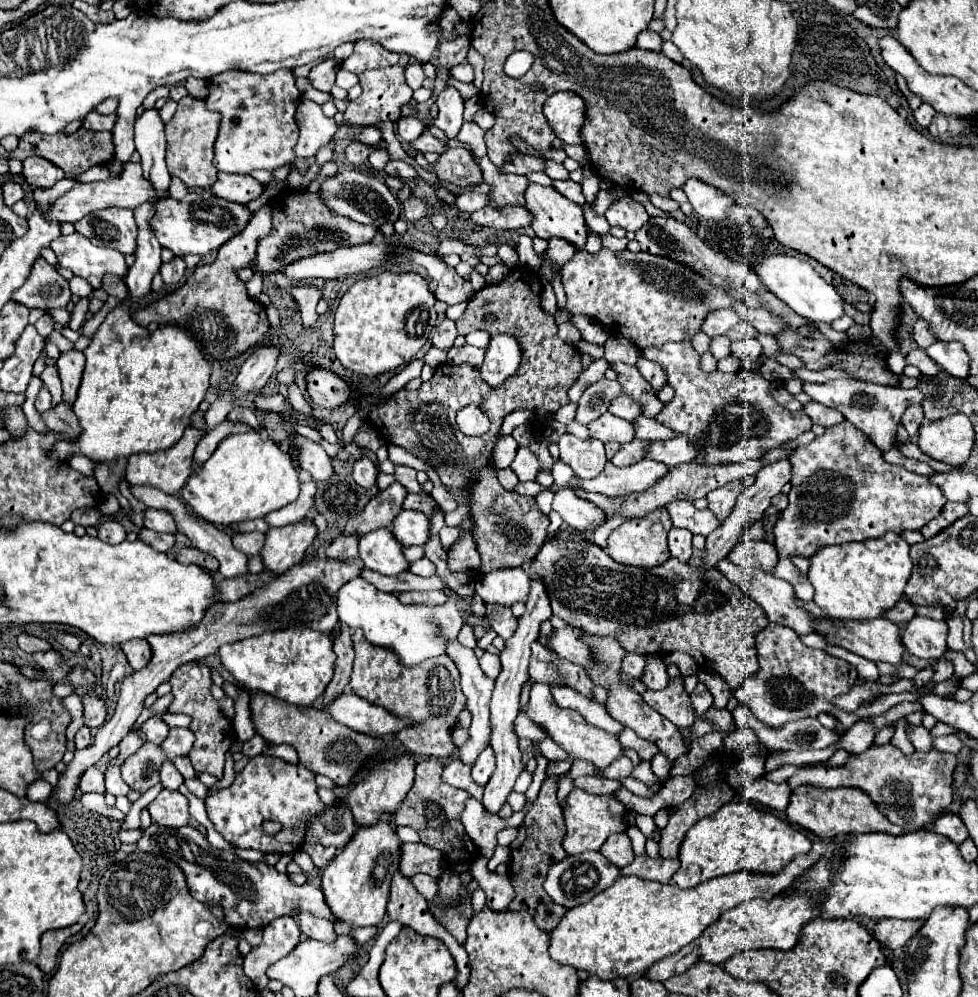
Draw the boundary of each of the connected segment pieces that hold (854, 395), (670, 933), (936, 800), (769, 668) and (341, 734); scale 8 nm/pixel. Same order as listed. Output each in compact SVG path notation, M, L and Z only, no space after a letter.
M838 379L838 381L828 381L828 383L804 383L804 391L818 403L832 407L840 411L850 423L854 423L860 431L864 431L872 443L888 451L894 447L894 431L902 425L902 413L906 407L920 403L924 395L918 389L900 389L900 387L886 387L886 385L876 385L876 383L866 383L860 379Z
M840 841L814 843L808 855L796 857L790 865L786 865L786 871L778 875L738 871L724 877L714 877L686 891L656 881L642 881L638 877L620 877L598 897L566 913L560 925L550 933L550 957L562 965L576 967L604 981L630 977L636 973L640 975L652 963L678 953L684 945L700 937L710 923L718 921L722 911L728 911L730 907L754 897L770 899L772 895L788 889L820 857L830 857L836 843Z
M882 745L882 747L868 747L862 755L852 757L844 767L838 769L824 769L824 767L806 767L800 769L796 775L788 779L788 785L796 789L798 785L816 785L816 787L858 787L866 791L878 805L880 811L896 825L904 829L922 829L926 823L934 821L940 811L944 811L950 801L952 801L952 771L956 767L956 757L954 755L938 755L938 751L930 753L914 753L914 755L904 755L900 749L894 745Z
M770 623L756 635L756 651L760 671L750 675L734 693L764 725L778 729L788 721L802 717L818 717L822 711L834 709L834 697L846 695L858 681L856 667L826 651L796 643L796 633L778 623Z
M252 693L250 699L252 719L256 725L256 733L266 739L270 745L288 743L298 751L300 763L314 771L316 775L330 777L336 785L350 785L352 779L364 771L374 767L376 763L382 763L384 757L388 757L386 743L382 739L354 733L350 727L340 725L334 721L326 709L316 707L294 707L292 703L286 703L282 699L276 699L266 693Z

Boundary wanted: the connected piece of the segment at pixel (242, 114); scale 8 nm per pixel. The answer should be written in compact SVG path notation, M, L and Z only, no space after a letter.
M226 71L210 79L210 95L206 107L222 113L222 125L214 147L214 165L224 173L252 173L256 169L274 171L294 163L294 145L298 143L298 127L294 123L294 111L300 99L296 77L292 71L274 71L270 75L250 75L248 71Z

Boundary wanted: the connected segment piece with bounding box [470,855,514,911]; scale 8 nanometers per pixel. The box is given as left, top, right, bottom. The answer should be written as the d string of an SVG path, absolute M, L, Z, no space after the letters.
M484 855L470 865L470 873L478 881L478 887L486 893L486 907L490 907L492 911L506 911L508 903L514 899L514 889L508 875L488 871Z

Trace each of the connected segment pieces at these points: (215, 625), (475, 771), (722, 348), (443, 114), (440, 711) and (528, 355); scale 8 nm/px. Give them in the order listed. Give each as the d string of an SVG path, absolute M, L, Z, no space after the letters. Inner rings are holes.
M316 557L310 563L294 565L292 569L282 573L276 581L272 581L270 585L266 585L262 589L256 589L254 593L250 593L244 599L238 599L234 603L218 603L218 605L210 607L206 617L202 619L202 623L194 631L146 637L148 643L152 645L152 661L140 673L128 673L124 677L112 719L98 729L98 733L94 737L96 741L92 747L86 747L86 749L80 749L74 753L74 759L68 763L66 771L60 773L58 785L54 787L52 795L60 803L68 803L74 799L74 789L78 785L80 775L88 767L96 765L100 761L100 757L110 747L118 745L122 741L122 737L128 735L130 727L134 725L134 721L138 719L138 715L142 711L142 703L144 703L146 695L156 691L156 687L162 681L166 681L176 667L190 663L190 661L204 659L204 657L216 653L220 645L234 643L234 641L240 641L240 639L246 639L252 635L262 635L264 631L270 631L270 629L288 629L288 627L302 625L302 627L314 629L318 633L326 633L326 635L332 633L338 625L338 615L336 615L338 591L350 579L358 577L358 571L362 567L364 567L364 563L360 557L356 557L352 561L332 561L326 557Z
M486 745L486 749L478 755L478 759L472 767L472 779L478 785L486 785L492 773L494 773L494 751L490 745Z
M724 336L713 337L710 345L710 352L716 358L720 360L727 357L730 354L731 341Z
M446 83L444 89L440 91L436 103L438 103L440 113L438 113L436 121L434 121L434 125L438 129L442 129L450 139L456 137L460 127L462 127L462 123L464 123L462 121L462 111L464 111L462 95L458 93L458 89L454 89L452 85Z
M356 629L352 641L354 641L356 659L350 677L350 689L362 699L382 705L392 715L410 719L414 723L408 729L396 733L396 737L410 753L422 757L434 757L434 759L448 759L456 749L452 741L452 731L458 723L458 715L466 707L466 697L462 695L460 675L458 675L458 667L454 667L454 661L448 655L440 655L428 659L420 667L406 669L398 663L394 651L370 645L364 639L362 631Z
M516 267L508 273L502 283L486 285L470 301L462 317L456 321L458 333L470 333L476 329L496 333L506 333L518 339L522 347L522 363L518 371L502 385L492 389L486 385L478 369L470 364L454 366L444 363L436 368L434 377L422 383L418 391L398 391L386 403L374 407L368 419L374 421L378 433L384 441L404 447L414 455L424 457L436 469L442 485L454 499L468 493L470 515L474 521L474 541L482 557L480 573L490 573L494 569L514 569L524 567L534 561L548 537L550 519L542 515L534 497L518 495L516 491L506 491L498 477L496 467L490 463L488 455L498 441L502 419L506 413L527 408L537 411L556 413L562 405L570 403L566 391L572 387L582 371L580 351L558 339L558 327L552 315L548 315L540 305L542 283L538 275L526 267ZM494 313L496 323L484 325L482 315ZM468 403L478 405L490 419L490 431L480 437L468 437L458 431L454 423L456 413Z

